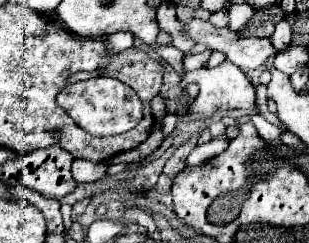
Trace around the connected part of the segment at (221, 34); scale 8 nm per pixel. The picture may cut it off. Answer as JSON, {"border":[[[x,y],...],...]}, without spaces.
{"border":[[[192,19],[186,21],[186,33],[196,43],[204,43],[210,49],[226,53],[226,59],[238,65],[242,71],[260,69],[266,59],[274,53],[270,39],[260,37],[238,37],[228,27],[214,27],[210,21]]]}

